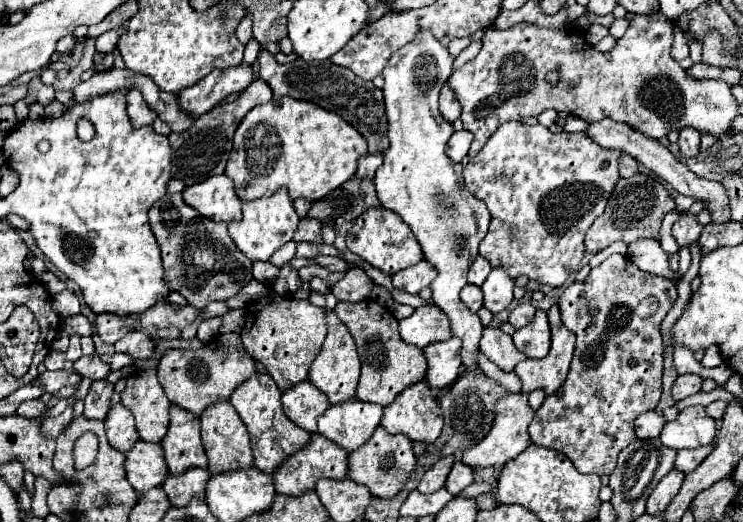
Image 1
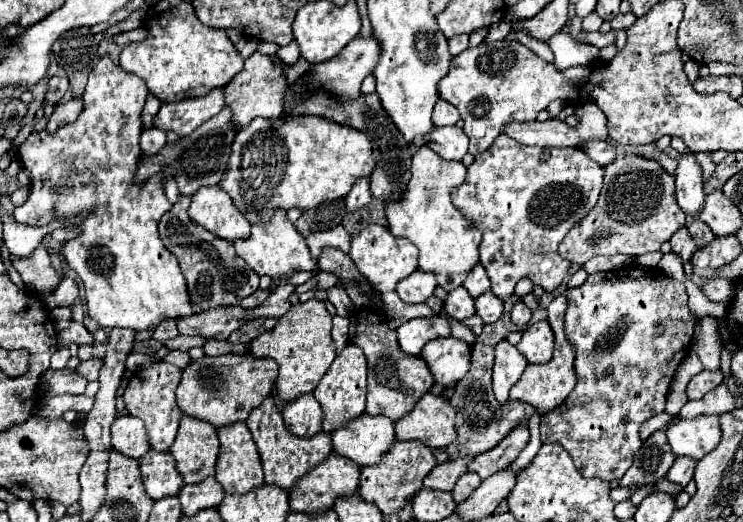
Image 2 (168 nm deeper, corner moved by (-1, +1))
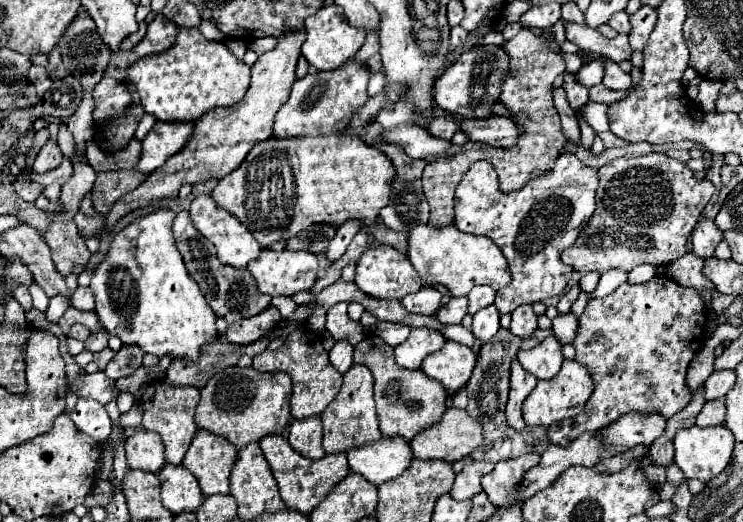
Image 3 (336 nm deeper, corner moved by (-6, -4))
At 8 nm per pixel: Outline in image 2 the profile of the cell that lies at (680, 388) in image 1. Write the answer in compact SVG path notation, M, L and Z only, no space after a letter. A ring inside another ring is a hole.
M703 370L697 376L691 378L689 386L687 386L687 394L691 400L703 398L709 390L717 388L723 382L723 372L721 370Z

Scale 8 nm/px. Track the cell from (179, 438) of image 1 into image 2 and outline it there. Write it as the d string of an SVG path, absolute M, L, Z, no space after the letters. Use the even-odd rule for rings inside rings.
M183 416L171 454L177 460L177 470L183 474L185 484L199 484L203 478L213 476L217 452L217 428L203 420Z

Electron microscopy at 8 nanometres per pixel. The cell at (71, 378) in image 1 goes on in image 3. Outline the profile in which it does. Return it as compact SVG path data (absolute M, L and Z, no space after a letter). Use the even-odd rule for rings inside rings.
M122 345L122 349L112 357L112 361L106 365L104 375L110 379L120 379L132 375L142 365L144 353L136 345Z

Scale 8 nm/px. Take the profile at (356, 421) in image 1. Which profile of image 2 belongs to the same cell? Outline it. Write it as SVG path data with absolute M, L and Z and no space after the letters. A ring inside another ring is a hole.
M361 414L343 428L331 432L333 450L359 466L375 466L395 442L395 428L389 418Z

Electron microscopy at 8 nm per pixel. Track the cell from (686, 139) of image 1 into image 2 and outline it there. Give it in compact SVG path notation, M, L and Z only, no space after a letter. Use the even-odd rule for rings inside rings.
M683 154L677 166L677 204L687 216L699 218L705 192L701 180L701 166L695 162L695 154Z

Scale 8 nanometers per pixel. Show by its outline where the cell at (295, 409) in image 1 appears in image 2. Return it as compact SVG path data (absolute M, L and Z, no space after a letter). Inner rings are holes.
M303 394L297 400L285 404L283 422L293 436L305 438L319 434L321 420L323 420L323 412L319 402L313 398L313 394Z

